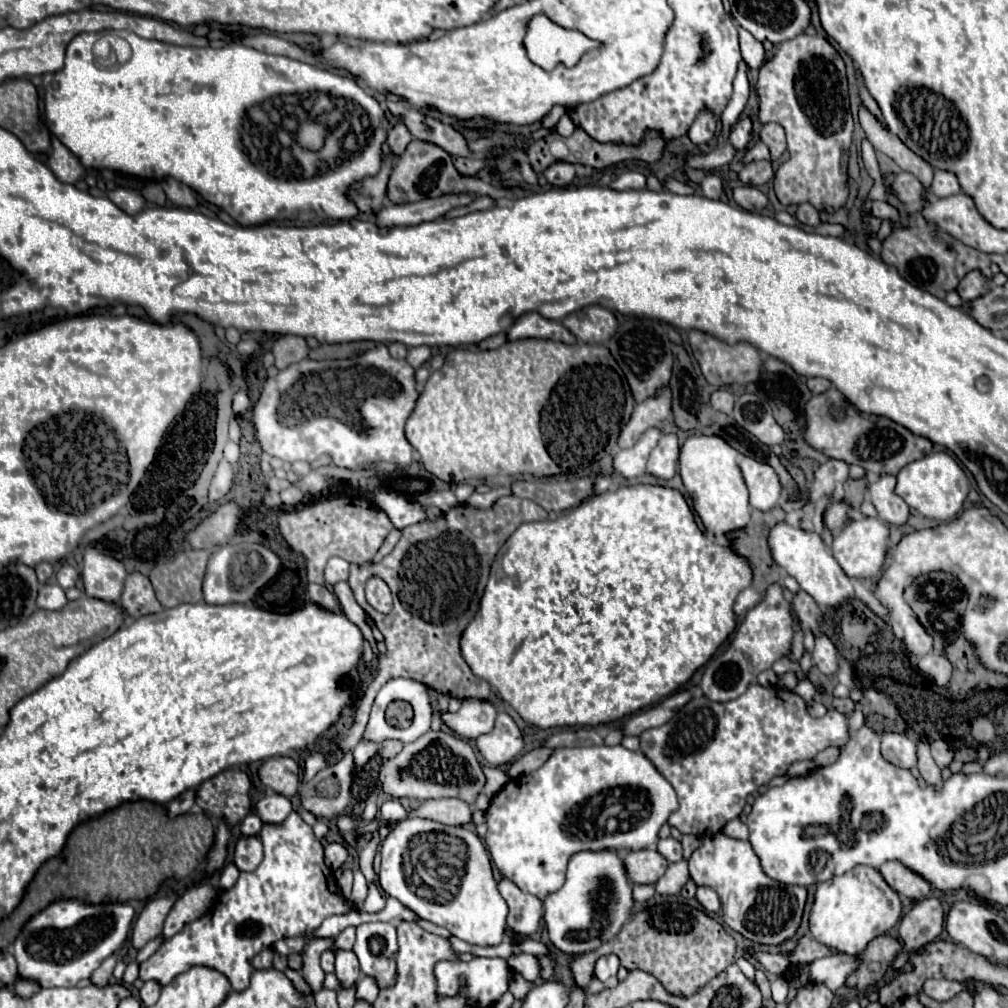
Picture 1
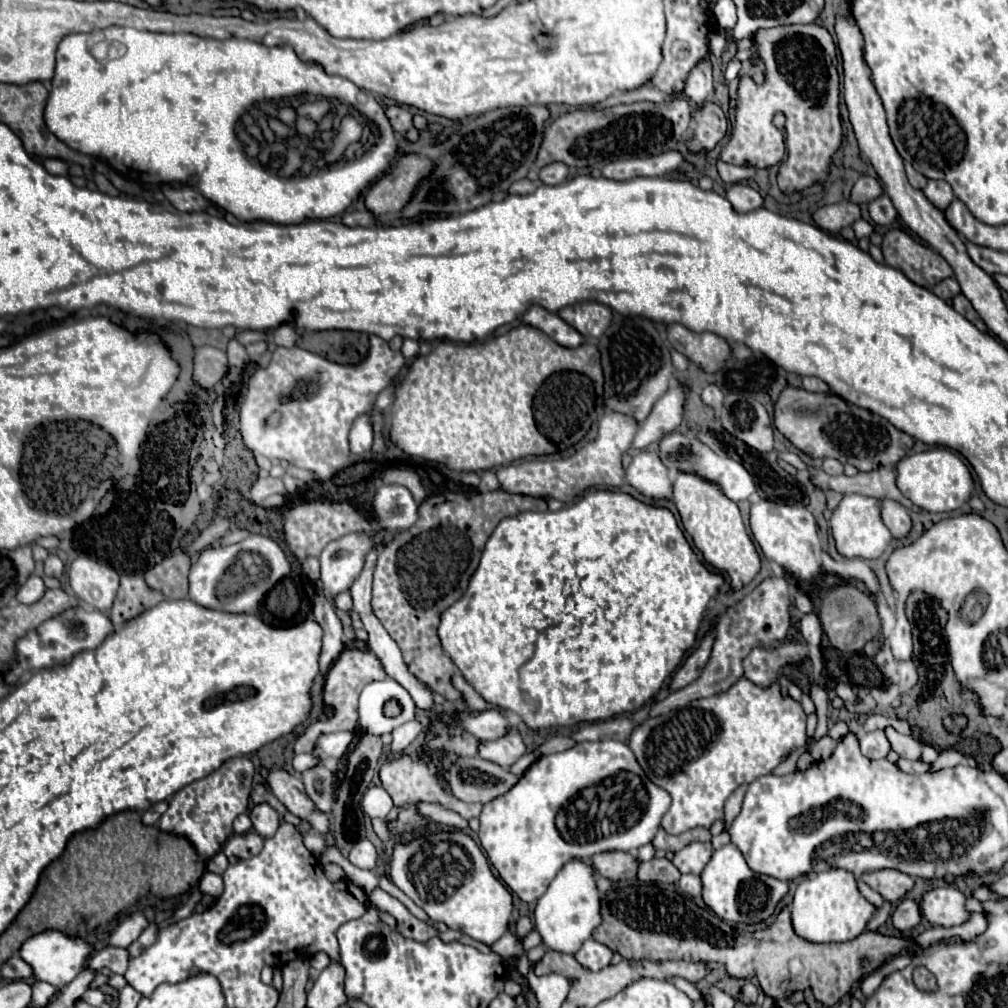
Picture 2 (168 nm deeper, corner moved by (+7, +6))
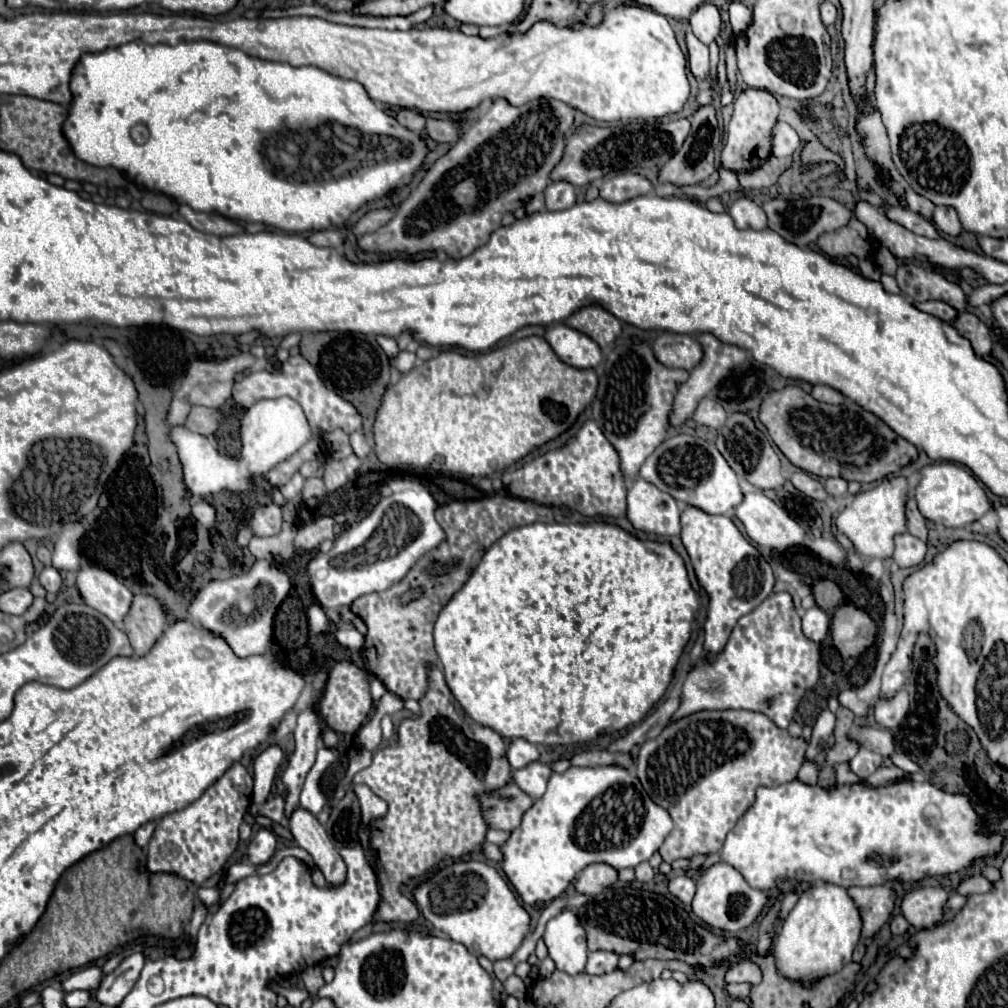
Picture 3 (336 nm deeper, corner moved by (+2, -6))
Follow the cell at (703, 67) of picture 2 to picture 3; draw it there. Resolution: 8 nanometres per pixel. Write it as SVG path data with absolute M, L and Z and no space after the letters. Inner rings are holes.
M687 32L687 50L689 50L689 70L697 78L697 82L703 82L709 76L709 48L699 42L691 32Z

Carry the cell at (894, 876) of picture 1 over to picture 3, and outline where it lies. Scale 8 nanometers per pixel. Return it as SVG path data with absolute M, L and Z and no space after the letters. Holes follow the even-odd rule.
M891 886L849 888L849 896L857 904L863 918L863 938L873 936L891 918L897 894Z

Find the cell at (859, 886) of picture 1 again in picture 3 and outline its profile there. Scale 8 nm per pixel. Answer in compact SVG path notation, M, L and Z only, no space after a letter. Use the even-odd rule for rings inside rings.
M813 884L799 896L799 902L785 918L775 940L773 952L779 972L809 986L819 978L841 970L851 962L851 954L861 938L861 928L863 920L859 920L859 910L845 888L835 884Z

